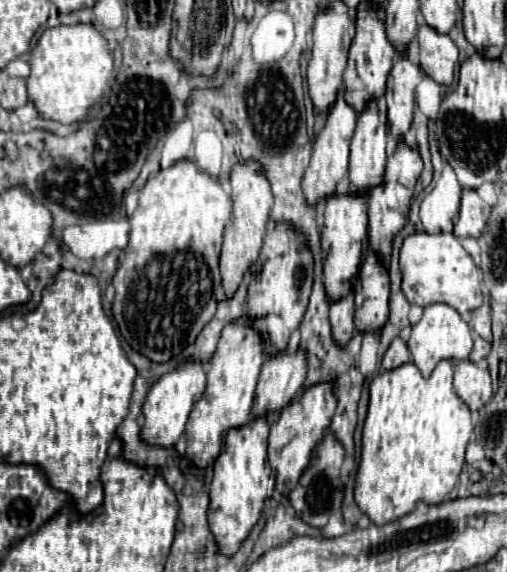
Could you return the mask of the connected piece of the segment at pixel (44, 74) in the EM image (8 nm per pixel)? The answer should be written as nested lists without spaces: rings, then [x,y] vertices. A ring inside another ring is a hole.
[[[76,24],[76,26],[56,26],[44,30],[40,36],[36,48],[30,52],[30,76],[26,80],[28,86],[28,98],[36,106],[36,110],[46,120],[56,120],[60,124],[74,124],[80,122],[88,108],[102,98],[102,94],[108,88],[108,80],[112,74],[112,54],[106,48],[104,36],[92,26],[92,24]]]

